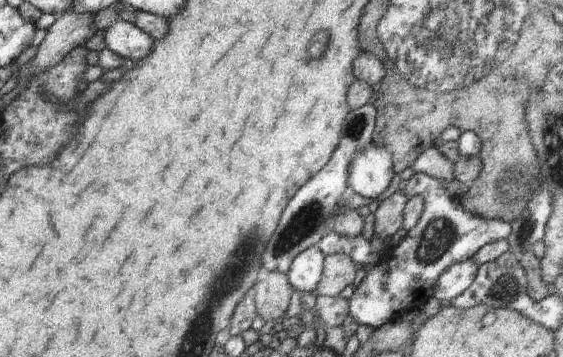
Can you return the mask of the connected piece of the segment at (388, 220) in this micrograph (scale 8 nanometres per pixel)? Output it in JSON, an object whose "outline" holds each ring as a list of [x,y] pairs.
{"outline":[[[402,190],[378,204],[374,223],[374,234],[378,238],[392,237],[403,228],[403,210],[408,199]]]}

